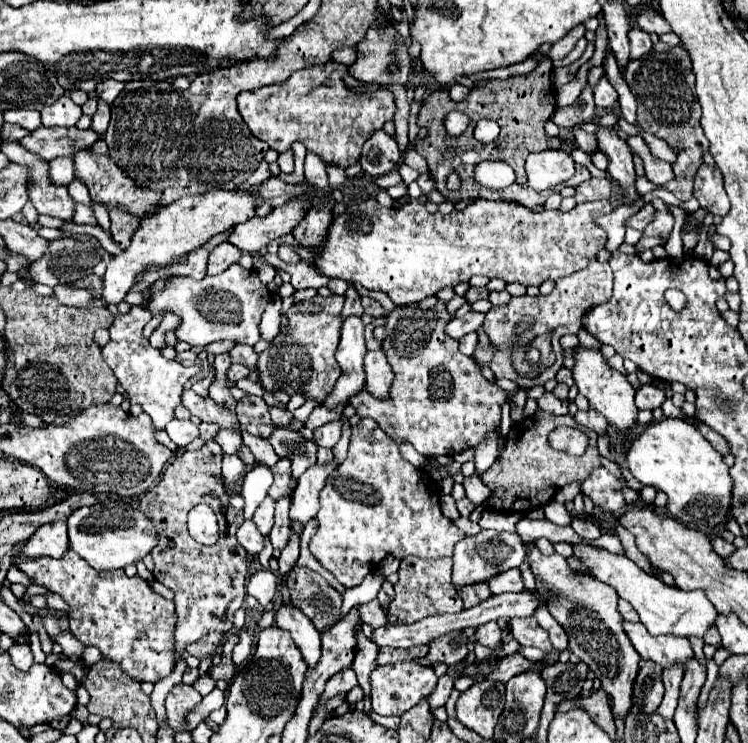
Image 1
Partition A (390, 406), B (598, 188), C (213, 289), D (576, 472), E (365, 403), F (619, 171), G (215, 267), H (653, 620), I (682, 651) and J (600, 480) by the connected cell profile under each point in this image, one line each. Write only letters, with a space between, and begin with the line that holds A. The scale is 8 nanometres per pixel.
A E
B
C
D
F
G
H
I
J

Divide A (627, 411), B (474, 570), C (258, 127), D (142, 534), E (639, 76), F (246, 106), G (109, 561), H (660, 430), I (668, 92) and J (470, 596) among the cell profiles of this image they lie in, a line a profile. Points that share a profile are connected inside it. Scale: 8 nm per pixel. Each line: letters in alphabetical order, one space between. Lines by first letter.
A
B
C F
D G
E I
H
J

